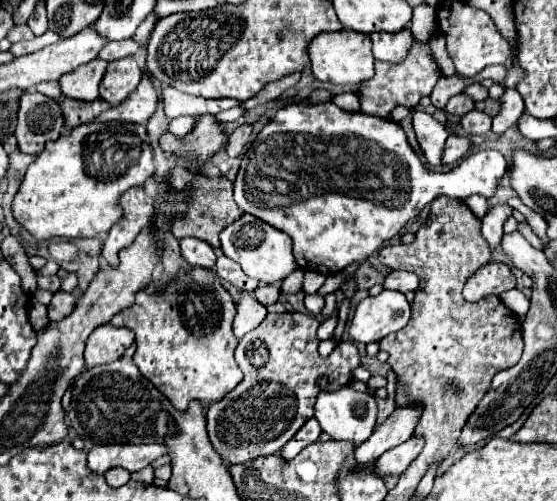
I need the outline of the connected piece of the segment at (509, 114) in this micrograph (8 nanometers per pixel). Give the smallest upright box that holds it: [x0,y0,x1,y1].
[491,88,525,134]

